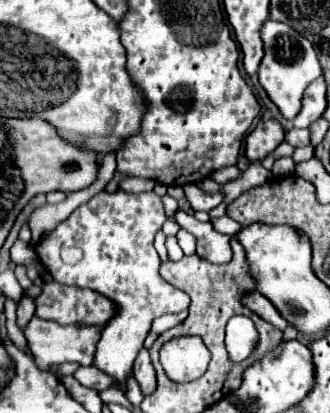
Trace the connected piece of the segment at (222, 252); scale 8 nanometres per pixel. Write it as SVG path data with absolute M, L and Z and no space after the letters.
M181 209L175 211L175 221L183 229L187 229L189 233L193 233L197 237L197 253L203 259L207 259L211 263L217 263L217 265L231 261L231 257L233 257L231 247L229 247L231 237L217 233L211 223L201 223L193 215L189 215Z

